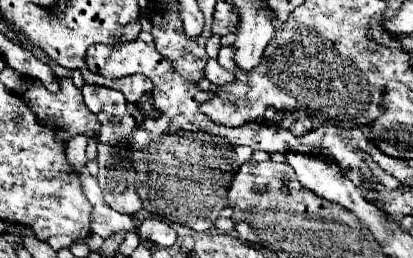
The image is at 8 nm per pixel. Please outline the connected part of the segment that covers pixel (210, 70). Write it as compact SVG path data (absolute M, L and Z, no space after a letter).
M209 59L205 65L205 79L209 79L213 85L225 85L225 83L233 83L235 75L227 69L223 69L217 59Z

